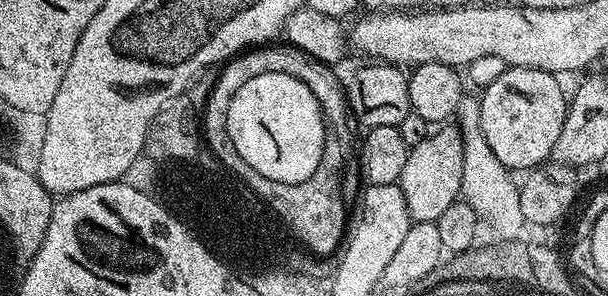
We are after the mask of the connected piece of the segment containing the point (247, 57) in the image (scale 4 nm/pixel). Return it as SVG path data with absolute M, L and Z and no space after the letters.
M265 43L259 47L249 48L247 51L236 54L227 62L224 69L227 76L232 77L235 82L249 81L254 79L254 75L266 75L267 73L285 73L291 77L296 77L310 91L314 91L314 99L318 99L320 110L324 113L325 122L330 126L331 132L340 138L340 144L348 147L352 141L352 125L354 118L352 110L348 108L348 95L345 82L336 78L336 73L331 64L326 61L314 59L306 51L287 43Z

